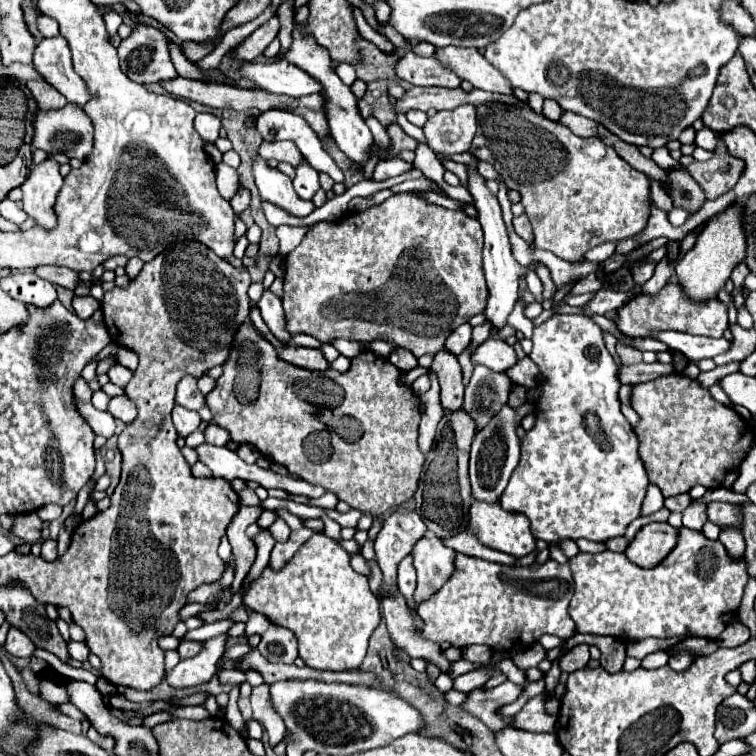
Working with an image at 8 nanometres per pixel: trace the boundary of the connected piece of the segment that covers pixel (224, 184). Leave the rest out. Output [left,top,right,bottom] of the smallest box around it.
[216,162,240,200]

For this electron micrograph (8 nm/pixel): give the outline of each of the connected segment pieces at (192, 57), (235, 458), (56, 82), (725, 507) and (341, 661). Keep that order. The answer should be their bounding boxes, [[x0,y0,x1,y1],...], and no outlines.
[[182,42,218,62],[196,444,326,498],[34,36,90,110],[708,502,742,530],[242,534,380,670]]

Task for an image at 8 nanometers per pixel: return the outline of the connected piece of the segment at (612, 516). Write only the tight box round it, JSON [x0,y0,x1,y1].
[500,314,650,544]

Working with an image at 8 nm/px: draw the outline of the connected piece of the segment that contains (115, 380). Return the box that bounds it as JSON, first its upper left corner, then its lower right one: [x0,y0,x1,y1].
[106,364,132,388]

